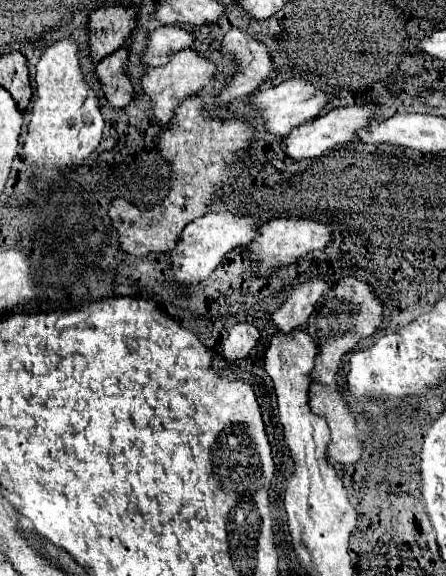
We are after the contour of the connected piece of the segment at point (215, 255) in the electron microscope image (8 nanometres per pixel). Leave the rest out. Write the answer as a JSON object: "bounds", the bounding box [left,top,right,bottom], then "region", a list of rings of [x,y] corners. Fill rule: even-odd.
{"bounds":[170,212,258,286],"region":[[[232,212],[224,214],[206,214],[202,218],[192,220],[182,230],[176,248],[170,252],[170,270],[172,280],[180,286],[190,286],[206,280],[214,268],[224,260],[224,256],[236,246],[246,246],[258,234],[258,226],[254,218],[240,218]]]}

